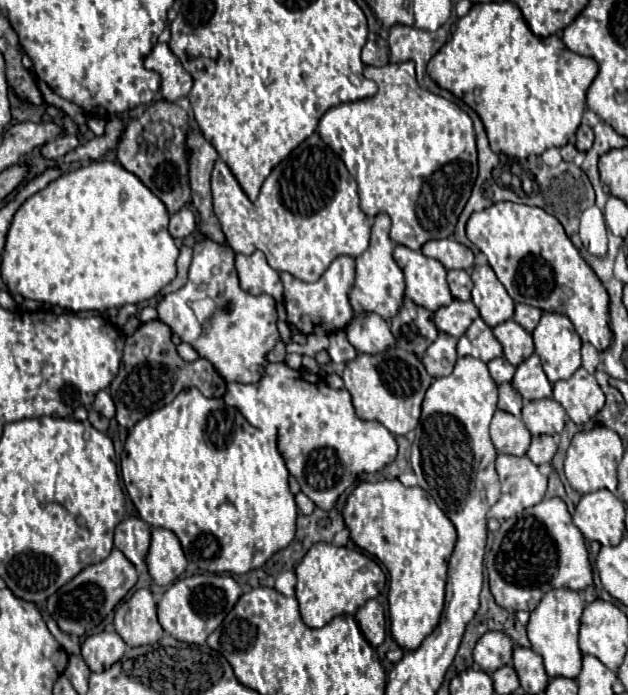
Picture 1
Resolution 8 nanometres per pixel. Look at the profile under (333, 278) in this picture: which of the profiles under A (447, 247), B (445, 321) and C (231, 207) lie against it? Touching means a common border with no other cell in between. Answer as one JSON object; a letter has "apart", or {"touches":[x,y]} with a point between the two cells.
{"A":"apart","B":"apart","C":{"touches":[321,275]}}

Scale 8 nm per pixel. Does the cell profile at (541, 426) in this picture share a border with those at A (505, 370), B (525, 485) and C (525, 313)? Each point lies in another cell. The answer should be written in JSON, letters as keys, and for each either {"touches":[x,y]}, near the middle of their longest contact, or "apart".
{"A":"apart","B":"apart","C":"apart"}

